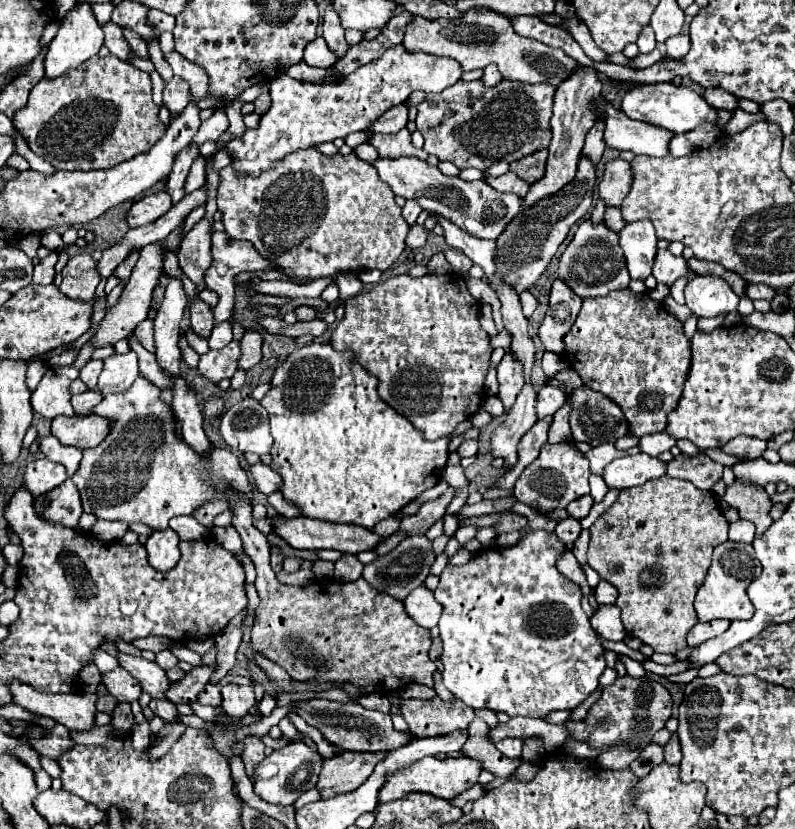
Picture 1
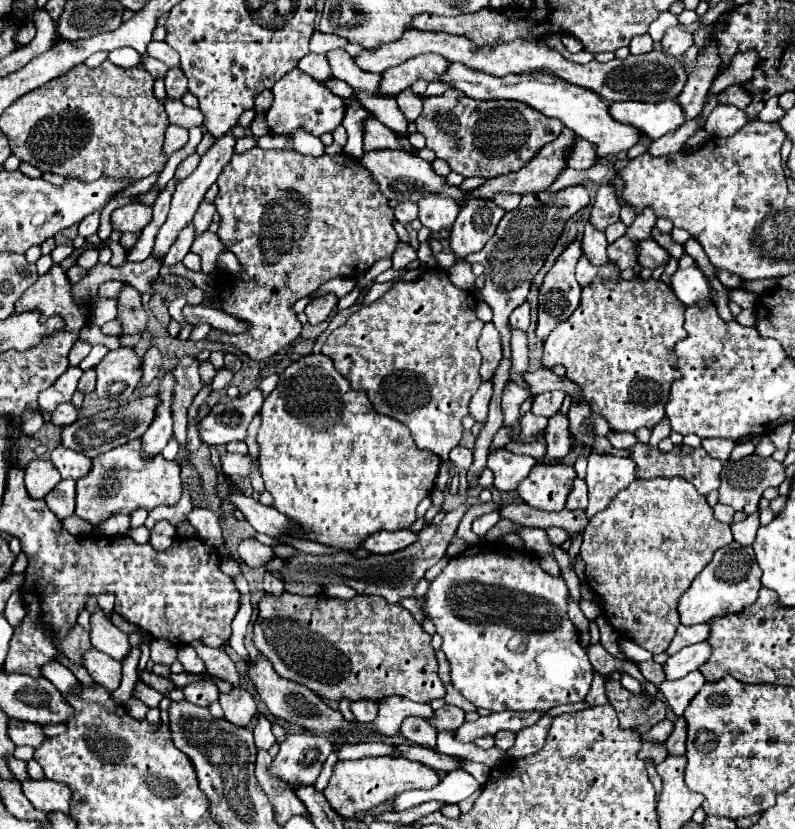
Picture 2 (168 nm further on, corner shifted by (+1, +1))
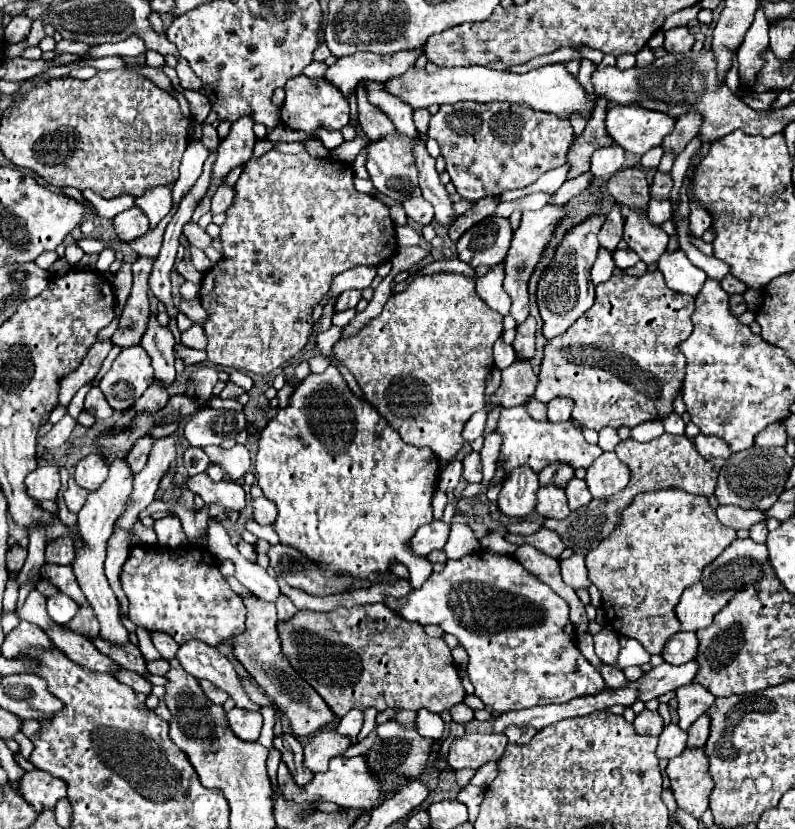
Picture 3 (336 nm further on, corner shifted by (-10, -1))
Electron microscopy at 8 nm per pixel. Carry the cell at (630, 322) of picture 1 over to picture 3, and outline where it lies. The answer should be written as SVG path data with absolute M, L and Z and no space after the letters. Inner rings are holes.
M654 270L654 272L646 272L640 278L632 278L632 276L612 276L608 282L602 282L596 286L596 302L592 306L592 310L588 310L588 314L584 314L584 318L578 318L564 334L548 340L546 348L544 348L544 360L540 364L540 374L538 374L538 386L534 396L540 402L550 402L556 396L568 396L574 402L574 410L572 410L572 418L580 424L584 424L586 428L592 430L602 430L604 426L612 426L612 428L620 428L620 426L628 426L634 428L642 422L648 420L662 420L672 412L672 402L674 396L680 392L682 388L682 380L684 380L684 366L686 366L686 358L680 352L680 342L684 342L690 334L692 334L692 314L694 314L694 298L690 298L688 294L676 294L674 290L670 290L664 282L664 276Z

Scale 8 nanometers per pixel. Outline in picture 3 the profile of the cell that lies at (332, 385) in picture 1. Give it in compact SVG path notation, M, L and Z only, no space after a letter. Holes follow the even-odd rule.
M328 366L324 374L310 374L306 380L302 380L302 384L296 388L290 406L278 410L276 418L272 418L272 422L266 424L266 428L262 430L262 438L260 438L260 450L256 456L256 480L258 486L262 488L264 496L268 500L272 500L278 508L278 518L274 524L276 534L280 536L280 544L284 546L292 546L296 548L300 554L304 554L308 560L322 564L326 570L332 570L334 574L346 574L352 578L360 578L360 580L368 580L372 574L386 574L390 572L390 566L394 562L404 564L410 570L410 582L412 588L420 588L426 578L432 574L432 564L428 562L426 556L418 556L412 554L410 550L410 540L416 534L416 530L428 522L432 522L432 496L436 490L436 482L438 482L438 474L440 474L440 466L436 456L432 454L432 450L428 448L416 448L416 446L408 446L390 426L388 422L384 422L384 418L376 412L376 408L372 408L366 400L356 398L350 388L346 386L346 382L342 380L340 372L334 366Z

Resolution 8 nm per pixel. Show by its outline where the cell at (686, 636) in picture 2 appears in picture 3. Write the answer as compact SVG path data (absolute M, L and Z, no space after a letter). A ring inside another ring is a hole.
M678 632L674 634L664 650L662 650L662 658L668 662L668 664L674 664L674 666L680 666L680 664L686 664L690 660L694 660L696 656L696 646L698 646L698 638L696 634L688 634L688 632Z

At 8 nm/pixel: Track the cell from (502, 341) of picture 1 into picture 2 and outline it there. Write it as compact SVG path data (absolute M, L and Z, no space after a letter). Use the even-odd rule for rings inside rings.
M493 324L483 326L481 338L479 338L479 352L483 356L481 376L483 376L483 380L489 380L493 376L495 368L499 366L499 360L503 358L501 346L499 346L499 332Z

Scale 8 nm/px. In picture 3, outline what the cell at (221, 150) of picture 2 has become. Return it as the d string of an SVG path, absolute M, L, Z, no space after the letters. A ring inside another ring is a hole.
M242 116L232 124L228 136L218 146L218 158L214 164L212 182L226 176L234 166L240 166L252 156L252 150L256 144L252 126L254 126L254 120L248 116Z

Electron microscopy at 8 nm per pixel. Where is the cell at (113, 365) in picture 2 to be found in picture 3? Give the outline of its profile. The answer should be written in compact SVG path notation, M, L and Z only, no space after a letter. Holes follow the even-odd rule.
M132 346L118 354L98 388L114 410L124 412L146 392L152 382L154 374L146 350L142 346Z

